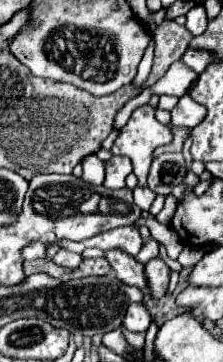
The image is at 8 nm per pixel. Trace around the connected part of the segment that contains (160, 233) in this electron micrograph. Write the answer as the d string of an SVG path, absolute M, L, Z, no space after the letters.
M148 216L148 218L140 217L135 225L148 226L152 238L156 238L156 240L166 248L168 256L170 256L172 260L178 258L178 254L180 254L180 250L182 250L184 244L180 242L180 236L172 230L172 226L168 226L168 224L160 224L160 222L158 222L156 218L152 218L152 216Z

